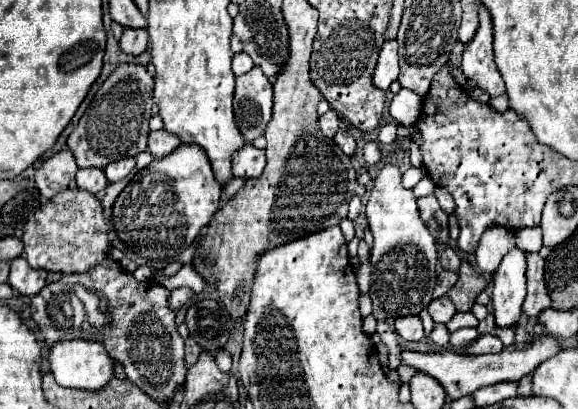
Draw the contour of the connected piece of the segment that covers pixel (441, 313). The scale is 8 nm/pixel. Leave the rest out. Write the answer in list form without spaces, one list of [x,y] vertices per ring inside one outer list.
[[[444,295],[444,297],[436,299],[436,301],[432,301],[432,303],[428,305],[428,311],[430,311],[434,323],[448,323],[448,321],[452,319],[452,315],[456,313],[456,307],[454,307],[454,303],[450,301],[450,297]]]

